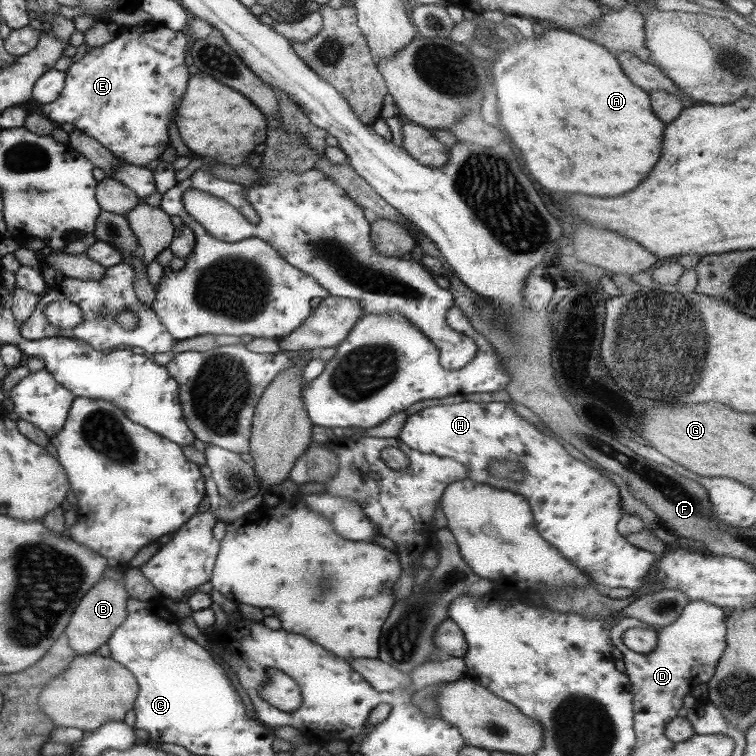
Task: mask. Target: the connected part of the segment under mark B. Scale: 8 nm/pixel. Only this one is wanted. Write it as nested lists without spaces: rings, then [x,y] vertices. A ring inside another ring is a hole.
[[[101,578],[81,598],[72,612],[70,622],[65,627],[64,635],[68,638],[68,645],[75,655],[93,653],[111,636],[123,620],[126,619],[126,602],[128,595],[125,592],[123,581]]]

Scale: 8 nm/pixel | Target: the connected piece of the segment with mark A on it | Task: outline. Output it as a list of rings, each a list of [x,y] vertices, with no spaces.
[[[546,25],[542,35],[533,33],[531,39],[518,36],[511,37],[505,44],[500,45],[497,57],[488,62],[490,66],[488,73],[494,78],[493,87],[498,97],[499,120],[502,131],[507,132],[507,136],[511,138],[515,148],[519,148],[519,152],[525,158],[525,166],[529,168],[529,172],[535,172],[535,178],[539,178],[541,186],[551,186],[551,190],[579,192],[585,196],[611,196],[613,198],[613,196],[619,196],[619,194],[629,192],[635,186],[639,186],[639,182],[647,176],[647,172],[651,172],[651,168],[659,160],[661,134],[663,134],[665,124],[655,116],[654,112],[651,112],[648,93],[635,86],[623,74],[616,57],[600,44],[595,44],[569,30]]]

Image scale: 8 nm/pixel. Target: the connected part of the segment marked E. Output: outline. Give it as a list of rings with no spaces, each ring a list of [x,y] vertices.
[[[155,22],[144,25],[123,26],[118,35],[105,44],[93,47],[83,57],[72,62],[64,72],[64,83],[59,96],[41,104],[41,114],[55,125],[68,122],[74,129],[87,134],[123,163],[151,167],[153,160],[169,146],[167,126],[175,118],[189,68],[183,63],[183,50],[187,48],[185,31],[175,32]]]

